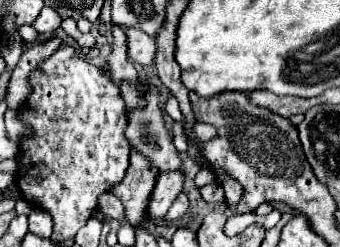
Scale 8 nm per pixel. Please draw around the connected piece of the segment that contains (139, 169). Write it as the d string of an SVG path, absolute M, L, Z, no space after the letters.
M131 151L131 163L125 179L110 189L113 195L123 201L125 217L129 223L145 221L145 207L155 187L155 179L157 175L149 171L149 165L141 159L141 155L137 155L137 151Z

